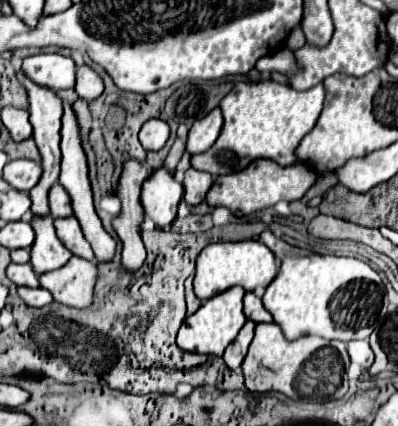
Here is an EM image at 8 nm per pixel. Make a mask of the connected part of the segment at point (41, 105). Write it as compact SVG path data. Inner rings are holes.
M22 69L16 71L16 77L18 81L22 81L26 93L28 93L28 113L30 113L30 123L34 127L34 141L42 153L42 179L40 183L30 191L30 197L32 197L32 215L40 215L40 217L46 217L50 215L50 207L48 207L48 191L50 187L58 181L60 177L60 117L62 117L62 101L60 97L56 95L54 89L46 89L42 85L34 85L34 81L30 81L30 77L26 77L26 73L22 73Z

